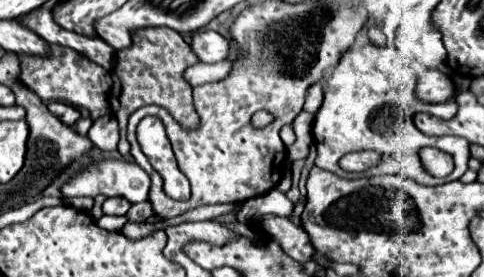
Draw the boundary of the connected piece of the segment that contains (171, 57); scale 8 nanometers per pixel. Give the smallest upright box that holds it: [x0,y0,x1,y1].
[110,28,200,154]

